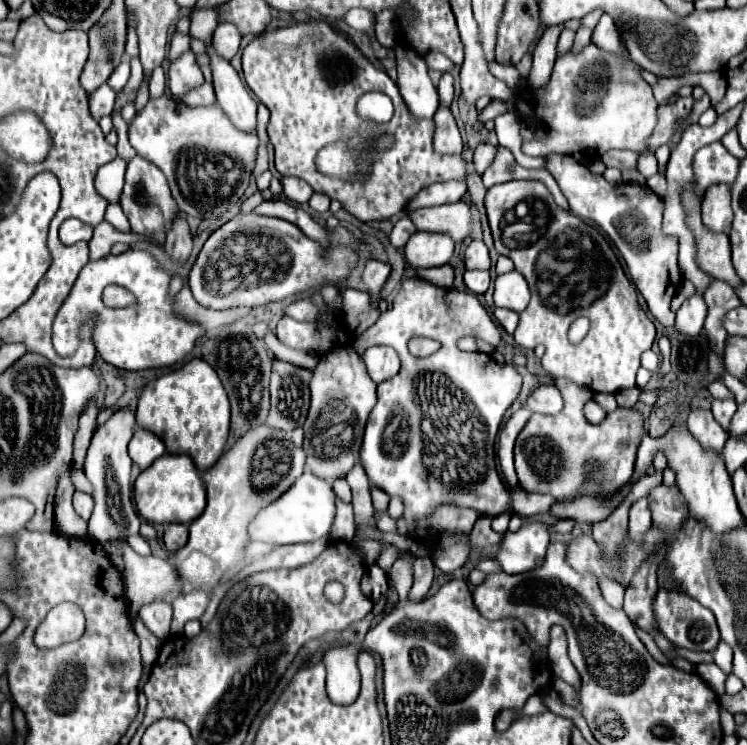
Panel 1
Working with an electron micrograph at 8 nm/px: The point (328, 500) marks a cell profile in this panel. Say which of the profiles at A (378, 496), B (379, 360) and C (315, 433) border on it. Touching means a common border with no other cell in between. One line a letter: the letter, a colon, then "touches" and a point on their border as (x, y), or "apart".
A: apart
B: apart
C: touches (316, 475)

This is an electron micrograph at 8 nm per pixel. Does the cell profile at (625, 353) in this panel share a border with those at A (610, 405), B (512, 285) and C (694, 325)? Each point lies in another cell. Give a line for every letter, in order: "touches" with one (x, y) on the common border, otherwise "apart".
A: touches (603, 392)
B: touches (528, 288)
C: apart

